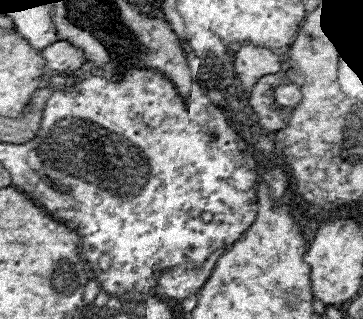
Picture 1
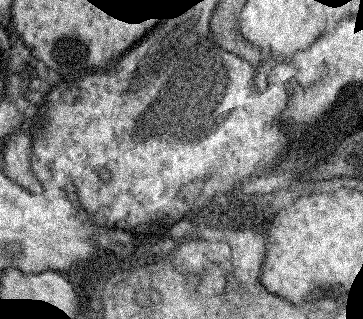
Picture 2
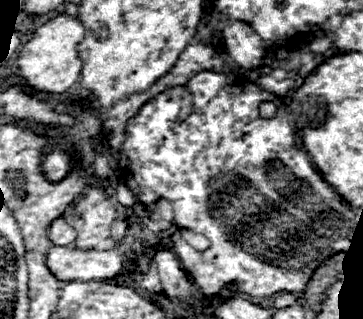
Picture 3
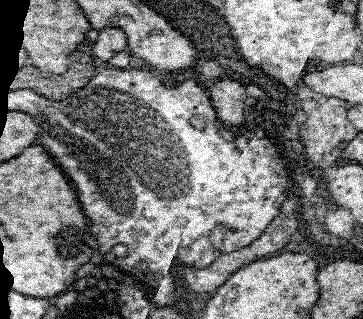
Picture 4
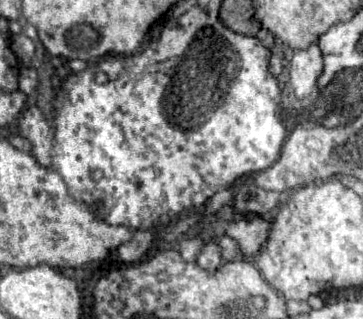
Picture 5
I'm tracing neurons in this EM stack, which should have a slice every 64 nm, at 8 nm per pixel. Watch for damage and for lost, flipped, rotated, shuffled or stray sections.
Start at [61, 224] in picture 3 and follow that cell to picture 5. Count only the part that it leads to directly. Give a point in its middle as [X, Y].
[210, 260]

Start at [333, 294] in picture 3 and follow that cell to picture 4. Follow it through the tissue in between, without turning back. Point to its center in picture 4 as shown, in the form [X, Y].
[51, 23]

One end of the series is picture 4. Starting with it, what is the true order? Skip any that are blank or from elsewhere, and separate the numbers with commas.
4, 3, 2, 1, 5

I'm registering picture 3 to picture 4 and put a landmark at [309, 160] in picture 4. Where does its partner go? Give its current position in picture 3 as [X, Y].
[102, 183]

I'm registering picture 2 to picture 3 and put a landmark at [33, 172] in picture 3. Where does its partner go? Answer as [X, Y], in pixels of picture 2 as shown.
[151, 318]

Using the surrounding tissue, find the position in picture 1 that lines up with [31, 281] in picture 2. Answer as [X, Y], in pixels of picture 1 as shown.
[320, 275]

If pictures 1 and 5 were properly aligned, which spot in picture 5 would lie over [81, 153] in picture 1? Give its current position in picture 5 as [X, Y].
[205, 69]

